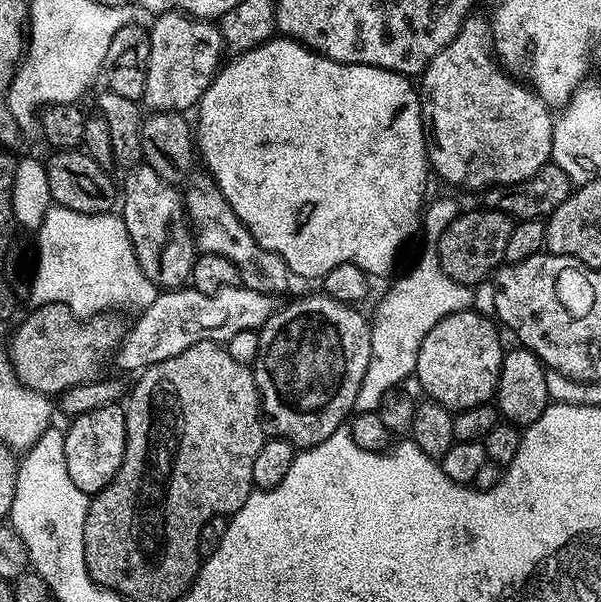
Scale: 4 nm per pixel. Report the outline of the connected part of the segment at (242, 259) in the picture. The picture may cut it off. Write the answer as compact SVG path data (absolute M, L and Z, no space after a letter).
M193 176L187 182L183 190L184 207L188 210L188 220L196 239L196 247L200 253L210 255L222 255L222 259L230 259L234 267L240 272L240 283L245 289L253 289L259 293L277 295L288 289L288 284L294 281L294 274L285 261L274 251L264 249L256 243L250 235L250 231L238 219L234 207L222 195L222 191L216 186L211 176Z

